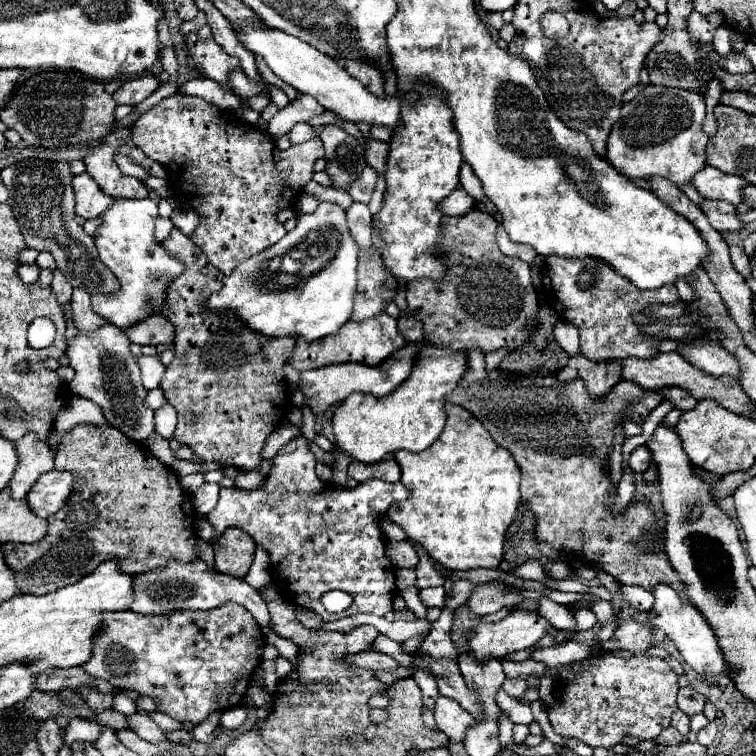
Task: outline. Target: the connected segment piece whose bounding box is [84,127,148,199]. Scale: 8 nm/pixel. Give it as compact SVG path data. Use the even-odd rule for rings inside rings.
M122 129L116 135L108 135L104 143L94 147L86 157L86 171L94 177L98 187L112 197L128 197L128 199L146 199L148 187L136 179L124 175L114 163L116 149L120 147L120 137L128 137L130 129Z

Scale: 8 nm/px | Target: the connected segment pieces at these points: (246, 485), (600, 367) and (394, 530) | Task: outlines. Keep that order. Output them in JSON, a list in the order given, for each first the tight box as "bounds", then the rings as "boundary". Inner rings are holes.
[{"bounds":[236,471,264,489],"boundary":[[[250,471],[250,473],[240,473],[236,479],[236,485],[240,489],[260,489],[264,485],[264,475],[260,471]]]},{"bounds":[558,355,622,399],"boundary":[[[584,355],[570,357],[568,365],[558,371],[558,377],[568,381],[568,379],[584,379],[590,395],[594,399],[600,399],[602,395],[608,393],[612,385],[616,385],[622,377],[622,365],[618,359],[608,359],[608,361],[592,361],[586,359]]]},{"bounds":[380,515,408,541],"boundary":[[[386,515],[380,519],[380,529],[382,529],[382,533],[384,533],[385,538],[390,541],[404,541],[408,538],[404,529],[402,529],[400,525],[392,523]]]}]

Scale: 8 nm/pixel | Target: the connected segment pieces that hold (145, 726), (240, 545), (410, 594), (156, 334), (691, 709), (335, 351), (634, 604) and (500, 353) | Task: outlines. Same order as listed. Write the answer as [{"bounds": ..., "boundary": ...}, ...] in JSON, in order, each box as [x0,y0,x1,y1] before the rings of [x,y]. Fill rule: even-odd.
[{"bounds":[128,713,168,743],"boundary":[[[136,713],[136,715],[128,717],[128,719],[130,719],[132,729],[134,729],[138,735],[142,735],[144,739],[148,739],[148,741],[152,741],[152,743],[168,743],[168,737],[164,735],[164,731],[162,731],[152,719],[148,719],[146,715]]]},{"bounds":[214,529,256,577],"boundary":[[[228,529],[214,543],[214,561],[220,573],[244,577],[252,565],[256,543],[246,531]]]},{"bounds":[400,587,426,619],"boundary":[[[406,587],[406,589],[400,591],[400,595],[402,595],[402,599],[406,601],[406,605],[416,613],[416,617],[420,617],[420,619],[426,617],[426,607],[424,607],[424,603],[418,599],[418,589],[416,589],[416,587]]]},{"bounds":[128,315,174,347],"boundary":[[[152,315],[140,323],[140,327],[132,327],[128,331],[128,339],[138,345],[166,345],[172,347],[174,343],[174,325],[168,321],[166,315]]]},{"bounds":[678,687,704,717],"boundary":[[[682,687],[678,691],[678,707],[688,715],[694,717],[696,713],[702,713],[704,709],[704,695],[700,695],[698,691],[694,691],[692,687]]]},{"bounds":[288,311,406,371],"boundary":[[[380,311],[372,319],[366,319],[360,323],[348,321],[336,335],[328,335],[328,339],[316,339],[312,343],[304,341],[302,337],[296,339],[296,351],[288,363],[298,371],[320,369],[326,365],[346,363],[346,361],[364,363],[364,365],[378,365],[384,361],[384,357],[388,357],[392,351],[400,349],[404,343],[406,343],[404,337],[396,329],[396,319],[390,317],[388,313]]]},{"bounds":[622,585,654,613],"boundary":[[[622,585],[622,595],[630,603],[630,607],[636,609],[638,613],[648,613],[654,604],[654,595],[642,587]]]},{"bounds":[486,349,512,369],"boundary":[[[496,349],[496,351],[490,351],[490,353],[486,353],[486,365],[488,365],[488,369],[496,369],[498,365],[500,365],[500,361],[506,357],[506,355],[510,355],[512,351],[508,351],[508,349]]]}]

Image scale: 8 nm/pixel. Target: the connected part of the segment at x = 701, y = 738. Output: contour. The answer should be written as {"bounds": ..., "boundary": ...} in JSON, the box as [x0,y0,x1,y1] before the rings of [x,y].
{"bounds":[696,721,718,747],"boundary":[[[712,721],[712,723],[708,723],[706,727],[702,727],[702,729],[696,733],[698,743],[700,743],[700,745],[704,745],[704,747],[714,745],[716,735],[718,735],[718,727],[716,727],[716,723],[714,723],[714,721]]]}

